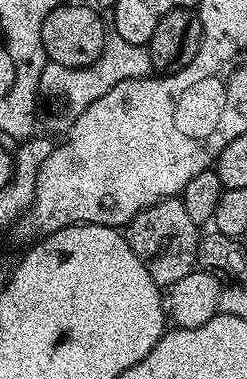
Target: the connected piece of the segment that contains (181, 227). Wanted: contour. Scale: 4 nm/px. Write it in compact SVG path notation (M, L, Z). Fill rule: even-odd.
M180 197L165 198L139 212L124 227L123 233L131 244L131 252L143 260L143 268L151 272L151 280L159 287L174 286L195 268L199 227L187 216L187 208L183 208Z

